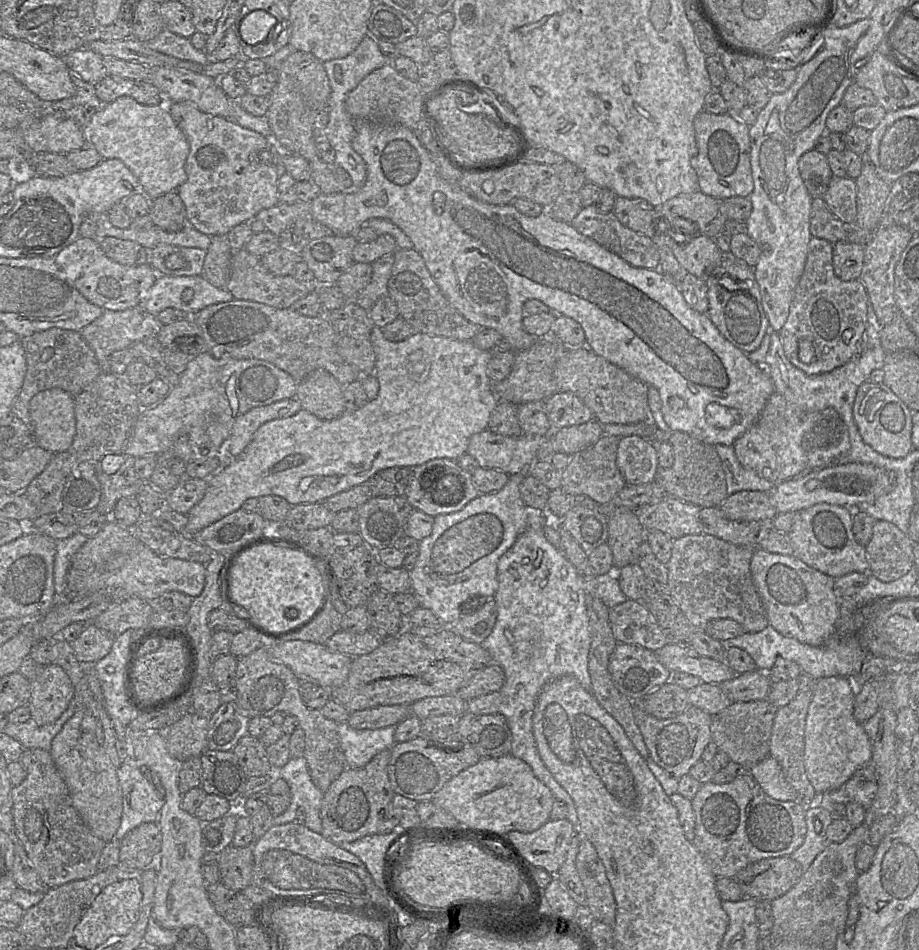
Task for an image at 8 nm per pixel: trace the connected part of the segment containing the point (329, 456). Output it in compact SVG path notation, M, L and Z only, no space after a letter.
M373 327L370 333L370 341L373 346L376 362L374 375L379 382L379 392L375 399L368 401L356 411L345 411L339 417L332 420L322 420L305 409L300 409L291 417L274 419L262 424L254 433L252 440L237 456L234 461L224 468L220 468L207 479L207 489L204 497L186 514L188 521L184 533L193 537L197 532L214 522L222 519L230 513L241 509L242 504L249 498L260 498L267 495L276 495L284 498L291 506L309 503L321 503L327 498L352 487L368 482L377 472L393 467L416 467L433 459L457 460L467 453L471 437L488 428L488 422L498 400L493 391L493 382L487 375L487 365L492 351L484 351L477 348L470 340L457 340L442 336L433 336L424 333L413 333L405 340L393 342L387 340L381 328Z

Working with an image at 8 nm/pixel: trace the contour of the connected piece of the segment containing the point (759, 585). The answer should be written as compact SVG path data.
M761 548L754 550L750 563L750 572L766 611L769 624L777 632L811 646L821 646L833 637L836 632L838 634L838 622L841 618L841 598L834 590L835 579L833 577L811 568L793 555L770 553Z

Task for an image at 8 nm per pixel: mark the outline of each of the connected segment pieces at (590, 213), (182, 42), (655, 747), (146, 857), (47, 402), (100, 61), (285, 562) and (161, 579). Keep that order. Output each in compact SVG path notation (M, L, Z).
M594 206L583 207L570 224L579 233L595 240L624 259L631 266L646 269L658 269L659 267L657 245L649 237L636 233L624 226L612 211L601 213Z
M166 28L158 36L146 41L146 43L153 50L179 59L195 61L201 64L206 64L211 60L205 50L199 50L193 46L190 38L175 34Z
M634 703L633 716L650 758L676 778L681 778L689 773L690 769L701 759L705 747L712 741L712 716L695 706L690 706L684 713L674 718L657 719Z
M157 822L143 823L129 831L120 841L120 864L145 870L160 852L162 833Z
M54 387L30 400L34 444L52 453L71 448L76 433L74 397Z
M89 48L71 51L62 58L70 71L93 85L107 76L104 57Z
M270 544L255 546L234 557L224 571L224 585L227 596L230 600L242 607L249 615L251 620L258 626L273 632L280 632L292 628L313 615L320 604L323 594L324 570L322 566L316 567L312 560L300 551L290 550Z
M113 519L107 521L103 528L88 540L72 556L69 570L66 576L67 597L82 597L103 588L116 588L123 590L127 598L136 597L152 603L162 594L177 591L190 596L198 597L204 588L205 564L163 557L156 554L144 545L134 534L132 529L121 526Z

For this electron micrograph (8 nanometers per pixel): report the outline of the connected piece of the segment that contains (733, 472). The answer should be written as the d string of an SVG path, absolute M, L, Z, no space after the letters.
M715 445L727 483L727 495L743 490L770 492L776 485L760 477L754 470L744 468L738 461L733 446Z

